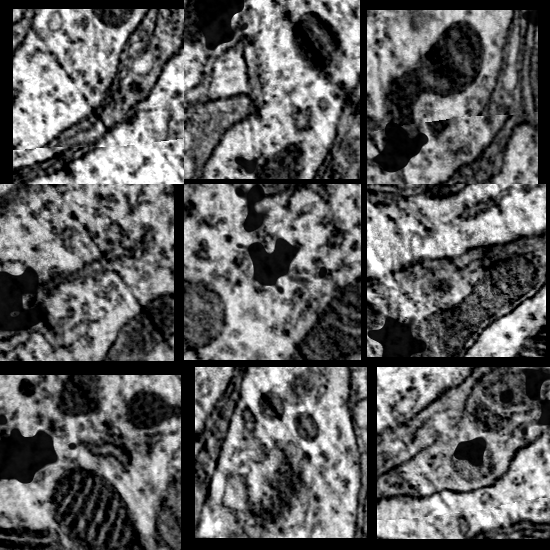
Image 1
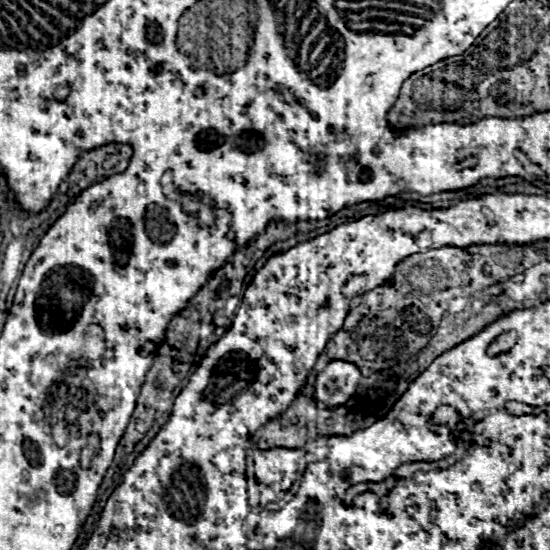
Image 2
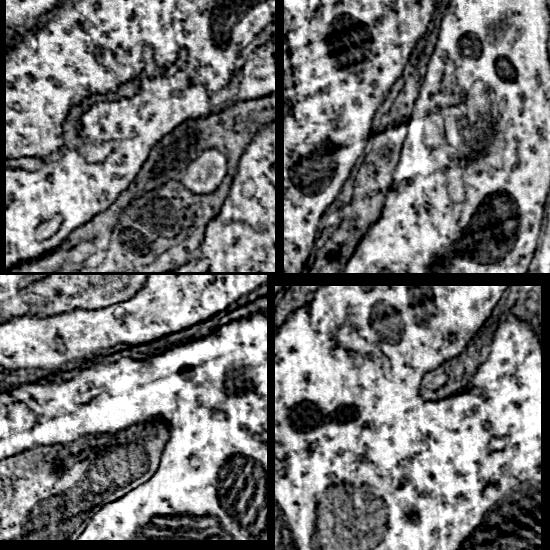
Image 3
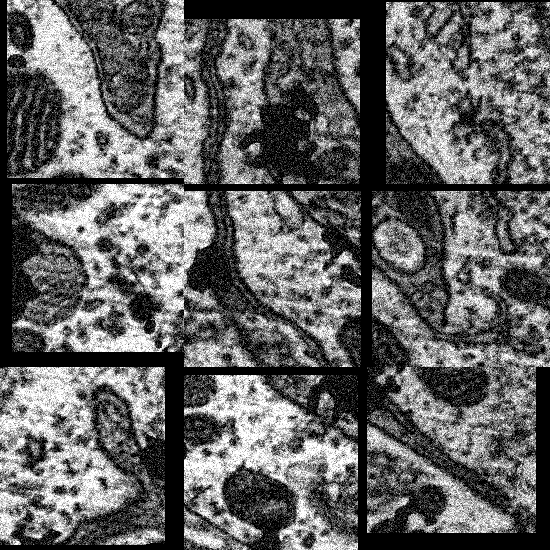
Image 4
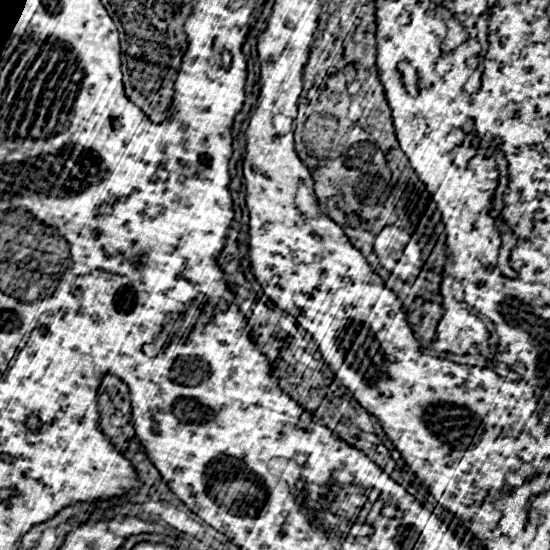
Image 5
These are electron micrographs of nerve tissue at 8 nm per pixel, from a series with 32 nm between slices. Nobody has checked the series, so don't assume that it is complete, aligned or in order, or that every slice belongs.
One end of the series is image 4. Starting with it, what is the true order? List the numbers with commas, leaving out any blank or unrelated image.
4, 5, 2, 3, 1

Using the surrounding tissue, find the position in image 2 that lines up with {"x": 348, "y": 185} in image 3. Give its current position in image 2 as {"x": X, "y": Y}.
{"x": 201, "y": 355}

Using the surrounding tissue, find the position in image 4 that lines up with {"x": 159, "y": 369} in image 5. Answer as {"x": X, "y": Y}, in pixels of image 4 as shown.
{"x": 155, "y": 379}

